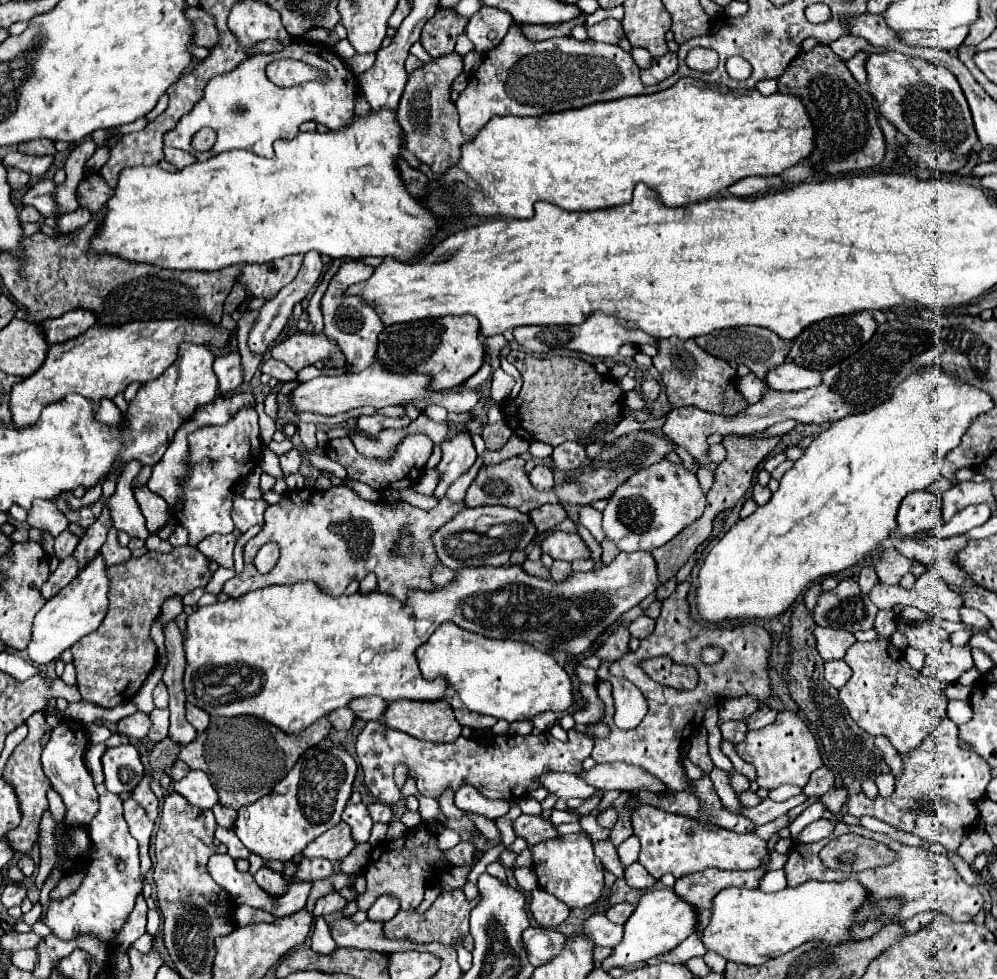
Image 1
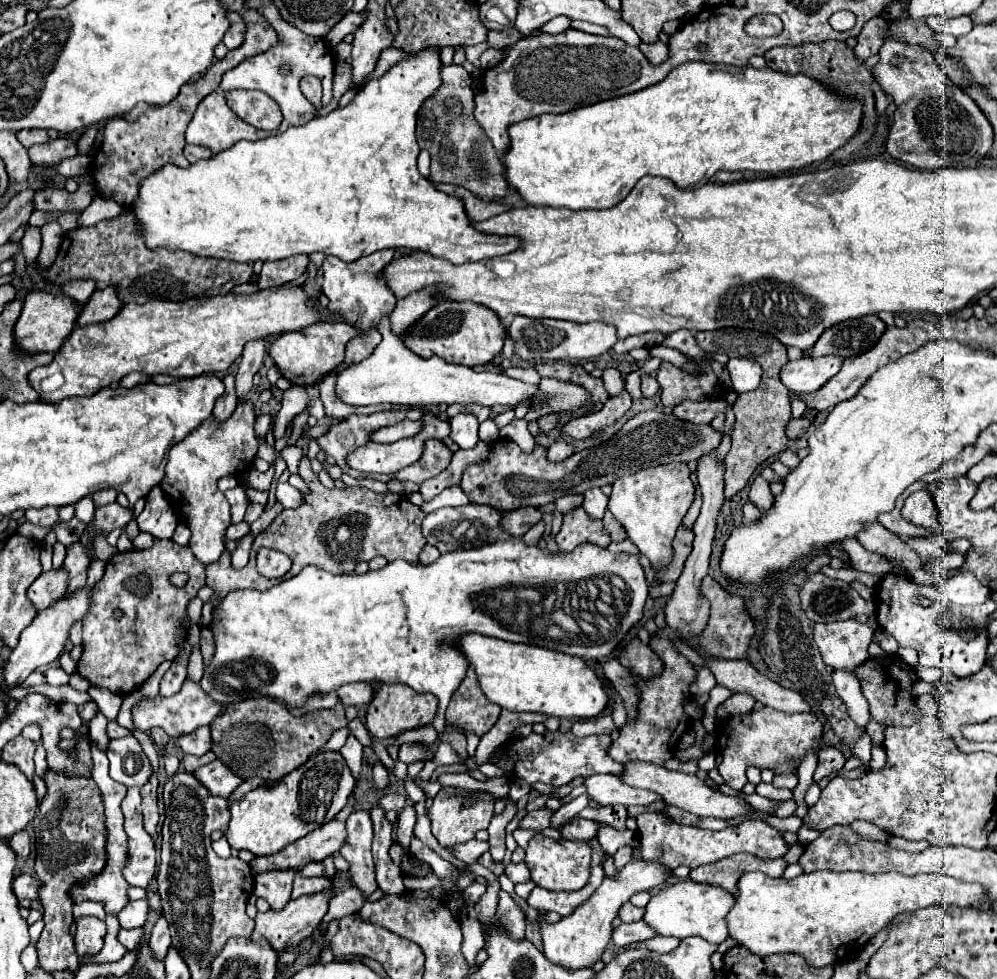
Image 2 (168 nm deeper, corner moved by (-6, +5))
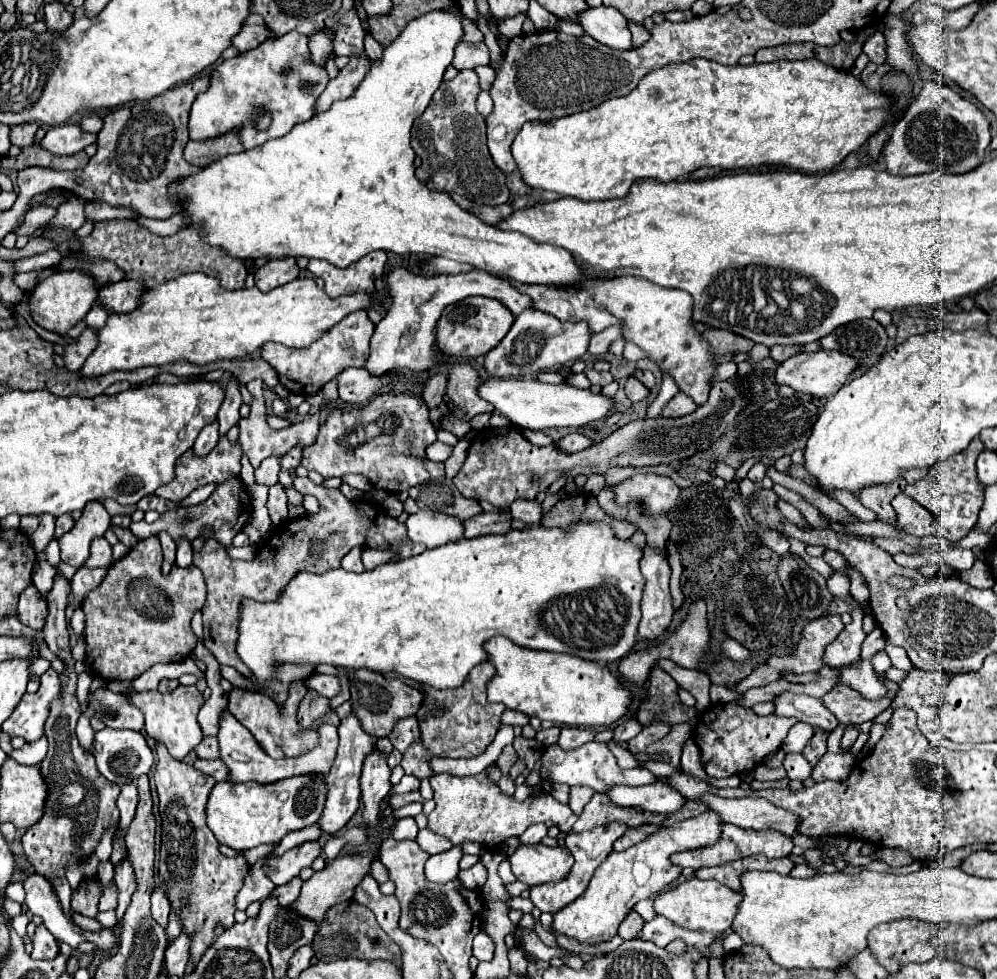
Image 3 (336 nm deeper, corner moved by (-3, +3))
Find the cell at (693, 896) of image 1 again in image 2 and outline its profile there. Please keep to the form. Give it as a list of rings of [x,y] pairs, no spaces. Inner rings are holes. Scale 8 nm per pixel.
[[[734,854],[728,856],[716,864],[704,864],[700,868],[694,868],[690,872],[690,878],[696,882],[708,882],[708,884],[718,884],[724,890],[728,890],[730,894],[738,892],[738,878],[744,872],[764,872],[768,876],[780,878],[786,870],[786,860],[766,860],[766,858],[758,858],[752,854]]]

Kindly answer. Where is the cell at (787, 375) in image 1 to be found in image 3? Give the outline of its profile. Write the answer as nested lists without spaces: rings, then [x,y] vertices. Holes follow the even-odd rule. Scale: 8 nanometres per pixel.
[[[819,350],[813,354],[801,352],[791,356],[789,360],[785,360],[777,370],[775,370],[775,382],[777,386],[791,386],[795,392],[803,392],[803,394],[811,394],[811,396],[831,396],[833,392],[837,392],[847,380],[849,376],[857,370],[857,360],[841,354],[837,350]]]

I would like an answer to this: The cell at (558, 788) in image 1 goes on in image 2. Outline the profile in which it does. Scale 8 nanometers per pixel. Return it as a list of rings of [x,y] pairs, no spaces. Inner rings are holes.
[[[594,774],[592,778],[584,780],[584,786],[588,788],[588,796],[596,800],[598,804],[624,804],[624,806],[648,806],[652,802],[662,800],[656,792],[640,790],[624,784],[620,778],[612,774]]]

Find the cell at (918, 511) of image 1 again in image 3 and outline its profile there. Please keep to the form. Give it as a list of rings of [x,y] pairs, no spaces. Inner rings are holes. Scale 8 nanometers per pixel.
[[[901,492],[893,498],[891,506],[897,512],[897,524],[907,534],[913,534],[913,536],[933,536],[933,534],[937,534],[937,528],[939,528],[937,518],[927,508],[917,504],[911,496]]]

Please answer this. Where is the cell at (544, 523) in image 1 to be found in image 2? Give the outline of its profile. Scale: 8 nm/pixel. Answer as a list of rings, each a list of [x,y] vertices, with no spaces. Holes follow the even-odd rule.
[[[516,508],[512,512],[506,512],[504,518],[500,520],[500,526],[506,534],[510,536],[524,536],[528,532],[528,528],[542,520],[542,512],[538,508]]]

